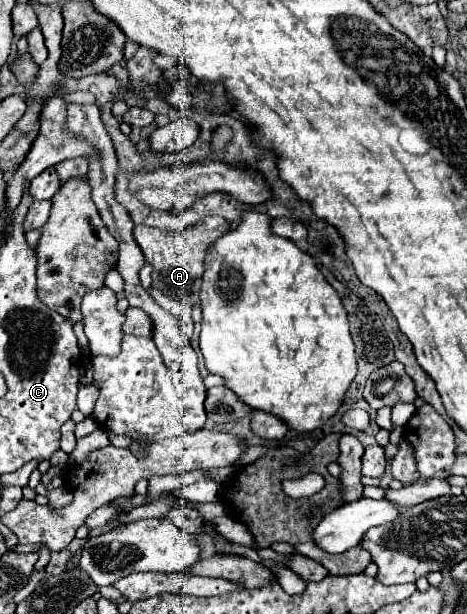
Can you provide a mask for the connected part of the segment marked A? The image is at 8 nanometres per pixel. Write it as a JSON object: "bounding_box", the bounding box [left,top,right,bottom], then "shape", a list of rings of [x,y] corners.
{"bounding_box":[133,216,231,306],"shape":[[[207,216],[203,222],[197,222],[195,226],[187,228],[185,232],[163,232],[149,226],[135,226],[133,236],[139,244],[145,262],[153,266],[153,286],[159,288],[165,296],[185,302],[189,306],[199,304],[199,290],[201,290],[201,278],[203,278],[203,258],[207,252],[207,246],[211,246],[217,238],[227,234],[231,224],[225,218],[219,216]]]}

